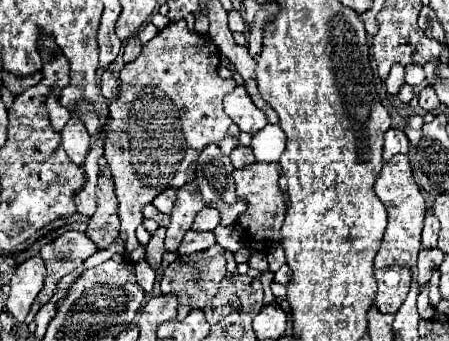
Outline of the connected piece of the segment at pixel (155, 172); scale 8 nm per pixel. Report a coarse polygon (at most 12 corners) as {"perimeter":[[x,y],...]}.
{"perimeter":[[168,23],[120,71],[106,157],[124,263],[142,207],[224,139],[220,51]]}

